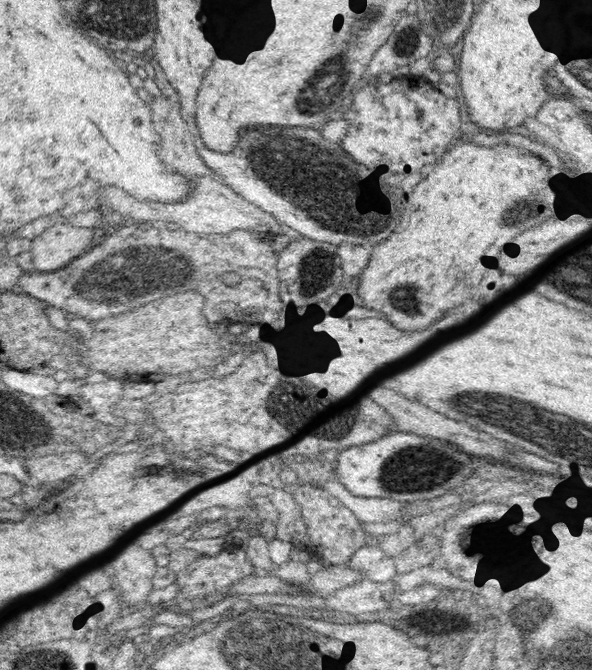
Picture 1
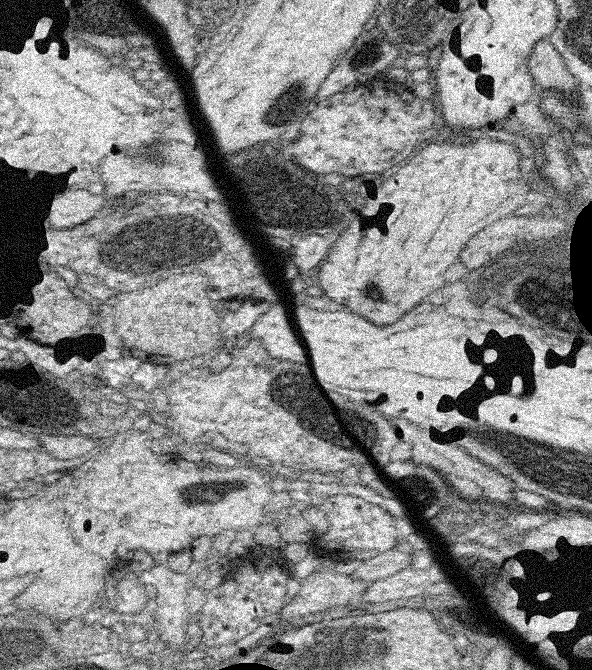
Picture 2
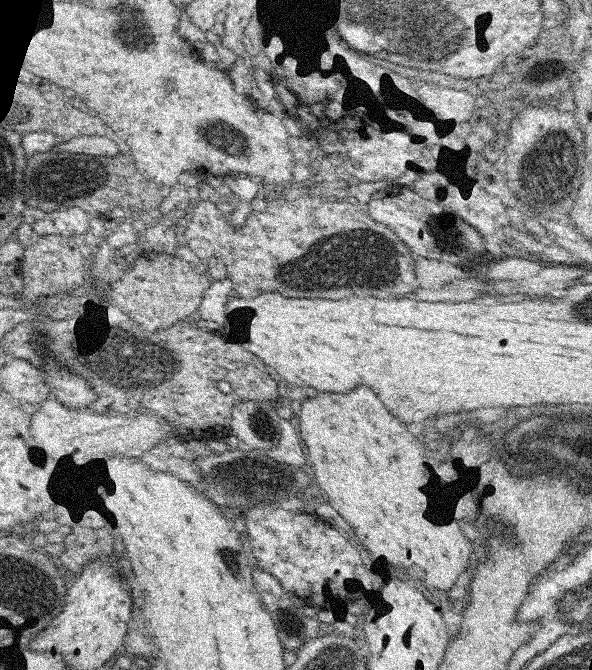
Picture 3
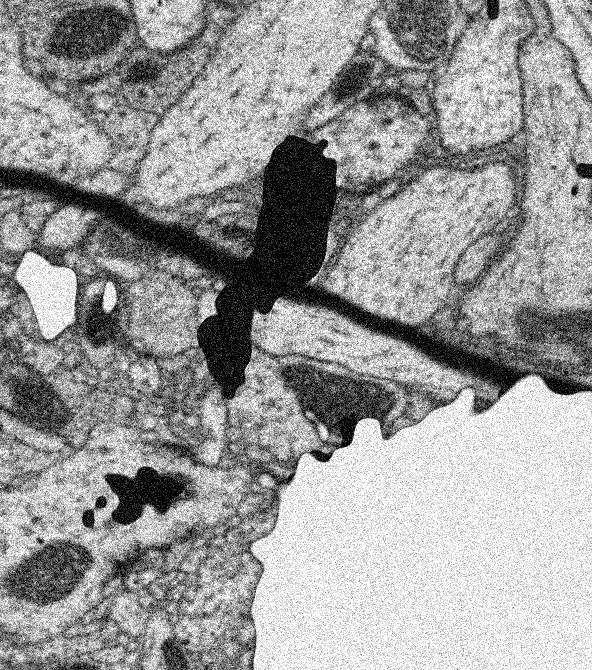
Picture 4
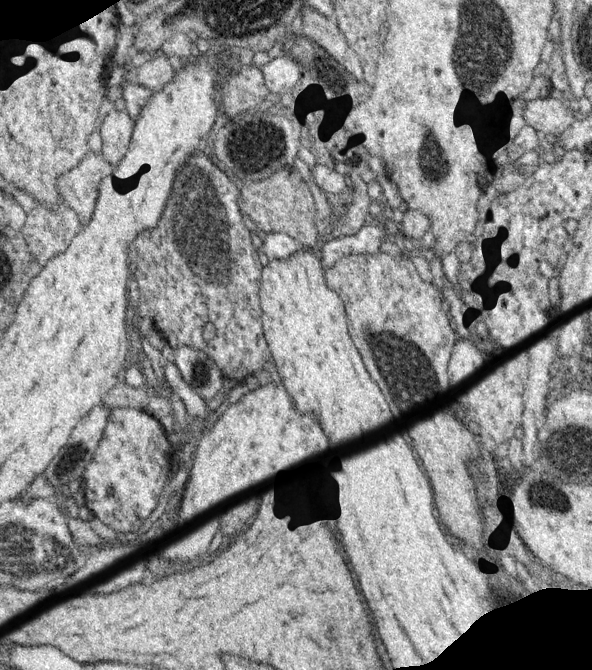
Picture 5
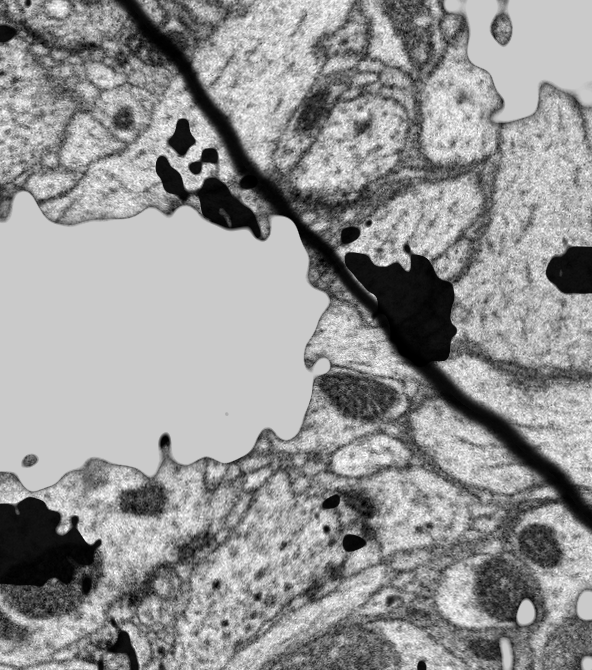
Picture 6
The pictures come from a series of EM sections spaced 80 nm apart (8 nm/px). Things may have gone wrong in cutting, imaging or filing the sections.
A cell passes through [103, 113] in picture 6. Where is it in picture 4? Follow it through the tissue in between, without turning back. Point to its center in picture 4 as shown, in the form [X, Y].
[130, 130]

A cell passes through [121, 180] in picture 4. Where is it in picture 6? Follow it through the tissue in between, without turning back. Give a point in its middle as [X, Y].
[86, 137]

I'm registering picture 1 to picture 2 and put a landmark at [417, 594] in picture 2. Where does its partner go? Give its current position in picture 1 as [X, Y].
[387, 607]

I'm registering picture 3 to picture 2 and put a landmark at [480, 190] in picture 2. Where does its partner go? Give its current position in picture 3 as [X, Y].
[436, 546]

